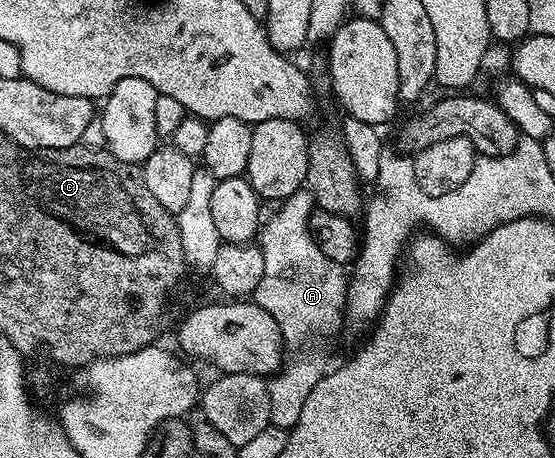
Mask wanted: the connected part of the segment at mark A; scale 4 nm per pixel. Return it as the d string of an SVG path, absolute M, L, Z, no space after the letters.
M305 187L295 191L287 199L280 202L280 207L260 228L258 246L261 247L264 258L264 272L260 284L257 285L253 301L265 309L278 325L286 346L297 351L293 359L288 358L286 363L274 375L268 378L267 392L269 393L270 424L278 430L288 431L295 427L300 417L301 407L312 393L313 388L321 377L327 375L329 367L324 359L315 354L308 353L307 349L321 337L335 336L342 330L343 311L347 306L348 274L342 264L326 257L321 252L310 232L310 218L315 212L315 199Z

